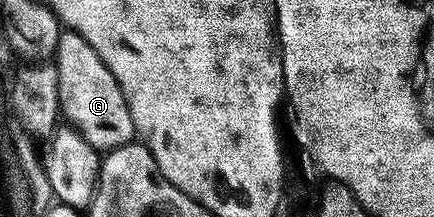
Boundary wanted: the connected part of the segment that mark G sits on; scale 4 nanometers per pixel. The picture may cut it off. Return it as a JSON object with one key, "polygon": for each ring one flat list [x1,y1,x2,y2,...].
{"polygon":[[61,30,54,62,58,69,58,93,63,118,69,119,65,120,80,132,86,142,97,149,111,149,133,142,136,126,134,117,130,117,126,97,114,73,106,69,102,57,98,57,90,41,82,38,77,31]]}

